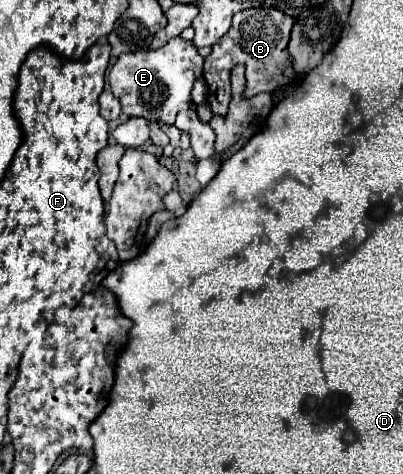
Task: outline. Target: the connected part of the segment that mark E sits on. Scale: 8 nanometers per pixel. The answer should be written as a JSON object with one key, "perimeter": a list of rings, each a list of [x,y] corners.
{"perimeter":[[[175,37],[165,47],[155,51],[123,53],[111,67],[109,83],[127,117],[143,117],[147,121],[163,121],[171,125],[175,123],[177,111],[191,107],[189,93],[195,77],[199,77],[201,71],[203,57],[197,53],[197,47],[183,37]]]}

